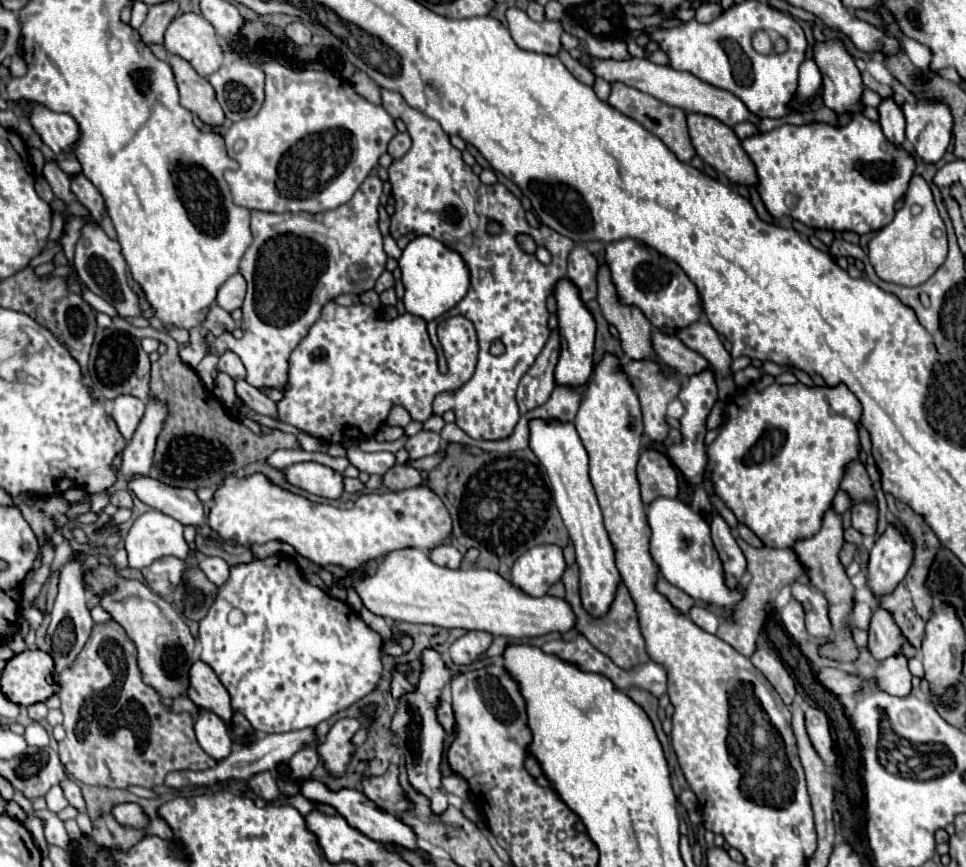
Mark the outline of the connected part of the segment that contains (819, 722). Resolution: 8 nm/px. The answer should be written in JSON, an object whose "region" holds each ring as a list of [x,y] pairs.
{"region":[[[805,707],[805,723],[807,723],[807,733],[811,737],[815,751],[825,761],[825,765],[833,769],[835,767],[835,753],[833,753],[833,739],[829,733],[827,715],[821,709]]]}

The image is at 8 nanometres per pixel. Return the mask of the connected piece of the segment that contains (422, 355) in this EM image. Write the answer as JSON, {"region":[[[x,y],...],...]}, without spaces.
{"region":[[[329,301],[323,311],[321,311],[321,317],[317,319],[317,323],[309,329],[307,337],[295,347],[295,351],[291,351],[289,355],[289,375],[287,375],[287,387],[283,391],[283,399],[277,401],[277,419],[281,423],[289,423],[293,427],[297,427],[299,431],[311,435],[311,437],[317,437],[317,439],[323,439],[325,443],[345,443],[345,441],[361,441],[361,439],[367,439],[369,435],[375,435],[375,431],[379,431],[381,423],[385,423],[391,407],[395,405],[401,405],[409,411],[411,419],[413,421],[427,421],[433,411],[431,411],[431,405],[433,405],[433,399],[437,393],[441,391],[453,391],[457,389],[459,385],[455,385],[455,375],[441,375],[439,373],[439,367],[437,367],[437,353],[435,353],[435,347],[431,345],[431,339],[429,339],[429,333],[427,333],[427,323],[423,319],[419,319],[417,315],[411,315],[411,313],[403,313],[399,317],[395,317],[393,321],[387,321],[383,319],[381,315],[377,317],[377,309],[371,307],[371,305],[365,305],[365,303],[357,303],[357,305],[351,305],[351,307],[343,307],[343,305],[337,305],[335,301]]]}

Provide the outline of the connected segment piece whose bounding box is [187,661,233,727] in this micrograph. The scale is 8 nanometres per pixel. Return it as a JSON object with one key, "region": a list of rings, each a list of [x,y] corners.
{"region":[[[195,661],[191,665],[187,695],[197,707],[217,713],[227,723],[227,727],[231,727],[233,709],[229,703],[229,693],[207,663]]]}

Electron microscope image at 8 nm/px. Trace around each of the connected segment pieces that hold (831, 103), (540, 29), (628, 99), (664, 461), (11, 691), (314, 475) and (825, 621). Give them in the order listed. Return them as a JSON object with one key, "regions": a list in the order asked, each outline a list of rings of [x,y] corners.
{"regions":[[[[841,39],[817,41],[813,59],[823,75],[823,103],[835,113],[861,109],[861,73]]],[[[509,7],[505,17],[507,17],[509,33],[517,43],[517,47],[535,53],[547,53],[547,55],[557,55],[557,51],[561,49],[561,41],[559,41],[563,33],[561,21],[537,23],[517,7]]],[[[613,83],[611,85],[611,95],[607,99],[607,103],[611,107],[615,107],[617,111],[621,111],[623,115],[639,121],[647,131],[655,133],[675,155],[679,161],[685,161],[689,163],[691,157],[695,155],[695,149],[691,145],[691,137],[689,137],[689,131],[687,131],[687,123],[685,123],[685,111],[679,109],[679,107],[673,107],[673,105],[667,105],[667,103],[661,103],[659,99],[655,99],[653,95],[647,95],[639,89],[633,89],[625,83]]],[[[655,449],[643,451],[637,465],[637,477],[645,505],[657,497],[677,497],[677,469],[667,455]]],[[[27,649],[9,659],[3,671],[1,691],[11,701],[25,707],[47,701],[59,691],[51,655],[41,649]]],[[[295,463],[285,469],[287,481],[327,499],[339,499],[343,495],[343,475],[321,463]]],[[[795,581],[791,585],[793,589],[793,597],[805,607],[805,625],[807,625],[807,633],[811,637],[817,637],[817,639],[827,639],[831,637],[831,619],[829,619],[829,603],[827,603],[827,597],[817,591],[817,589],[811,589],[809,585],[803,585],[799,581]]]]}

